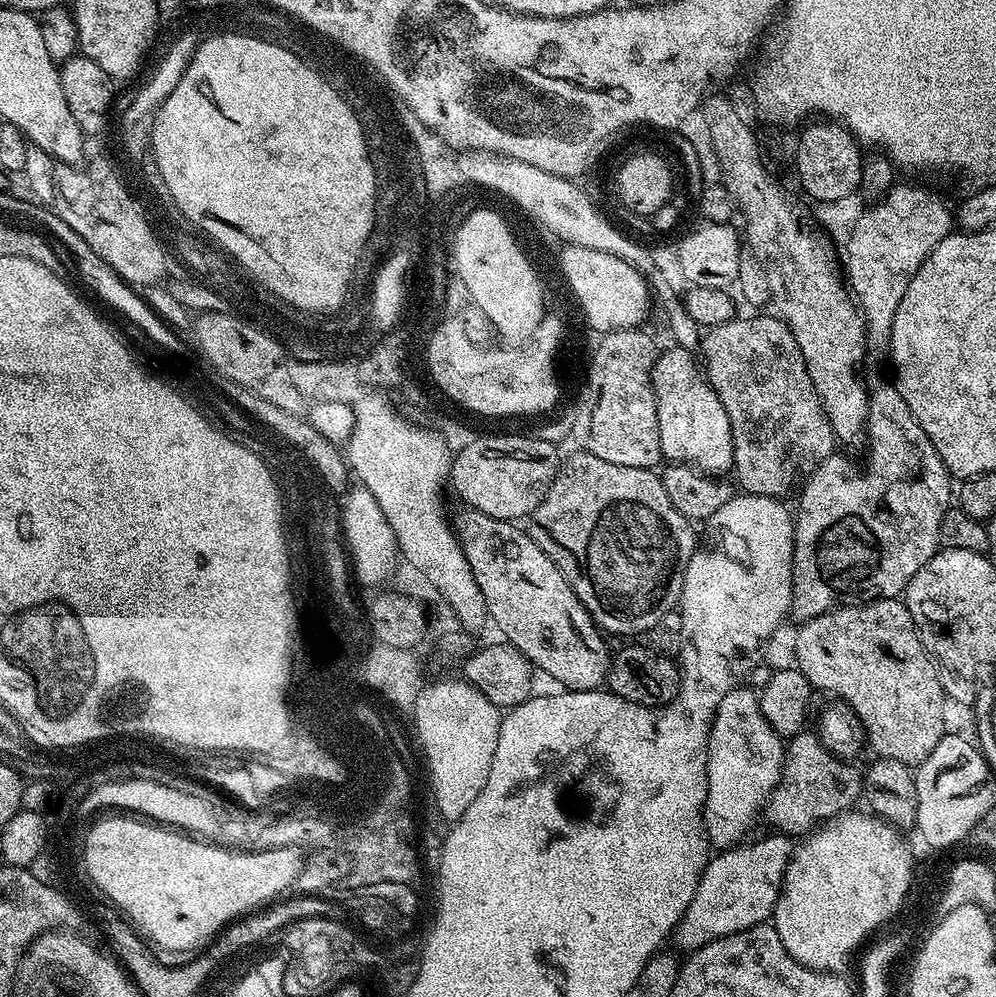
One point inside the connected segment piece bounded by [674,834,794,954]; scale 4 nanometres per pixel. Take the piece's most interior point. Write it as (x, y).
(739, 887)

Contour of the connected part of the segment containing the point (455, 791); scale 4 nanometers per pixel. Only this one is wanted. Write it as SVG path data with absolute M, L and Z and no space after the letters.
M463 678L440 680L420 697L420 732L423 732L424 744L427 744L428 756L431 756L436 796L439 796L440 808L448 816L456 816L480 790L484 779L491 777L490 764L494 762L494 750L498 746L501 719L501 709L492 704L490 698L486 698L486 694L482 694Z

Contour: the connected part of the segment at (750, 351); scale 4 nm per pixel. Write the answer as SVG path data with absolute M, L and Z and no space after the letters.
M756 314L753 320L735 318L724 325L709 327L703 333L699 355L708 385L714 394L718 394L726 410L726 418L730 418L732 468L737 471L736 476L744 487L741 489L750 489L751 495L760 496L760 484L768 484L764 476L776 476L772 484L786 484L784 493L791 497L814 474L814 470L818 470L821 462L833 455L835 448L832 447L837 447L838 441L813 383L802 378L802 364L792 348L795 339L791 328L779 315L760 315L764 314Z

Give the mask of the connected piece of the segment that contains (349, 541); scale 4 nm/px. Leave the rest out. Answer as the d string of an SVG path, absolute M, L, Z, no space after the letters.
M362 486L349 487L343 493L344 509L339 509L339 519L342 521L342 540L346 545L347 555L350 557L350 568L364 584L376 588L385 585L393 575L393 570L398 561L398 549L396 547L396 535L386 522L386 514L382 514L382 506Z

